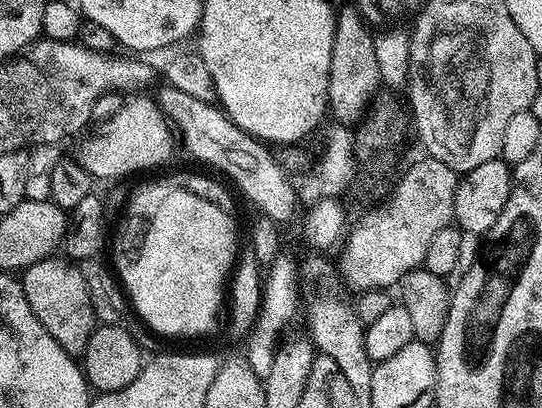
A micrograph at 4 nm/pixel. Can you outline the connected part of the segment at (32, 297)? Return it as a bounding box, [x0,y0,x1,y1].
[20,256,96,356]

